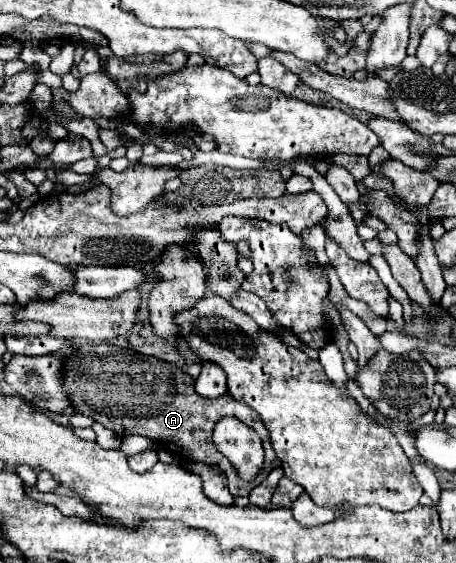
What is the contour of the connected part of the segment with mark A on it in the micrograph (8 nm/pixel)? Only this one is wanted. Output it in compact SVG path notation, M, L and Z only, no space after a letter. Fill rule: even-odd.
M79 345L69 355L65 355L63 385L67 395L73 399L75 409L87 417L93 417L97 423L111 429L119 437L125 437L125 433L143 435L151 441L159 441L165 447L173 445L173 453L177 453L181 459L219 465L219 469L227 473L231 493L235 497L249 495L249 491L259 485L271 469L281 465L271 447L267 427L251 407L235 401L231 395L221 395L219 399L199 397L193 389L195 381L173 363L165 363L161 359L113 345ZM225 415L239 417L263 439L265 465L253 481L243 481L235 467L211 445L211 429L215 427L215 421Z

